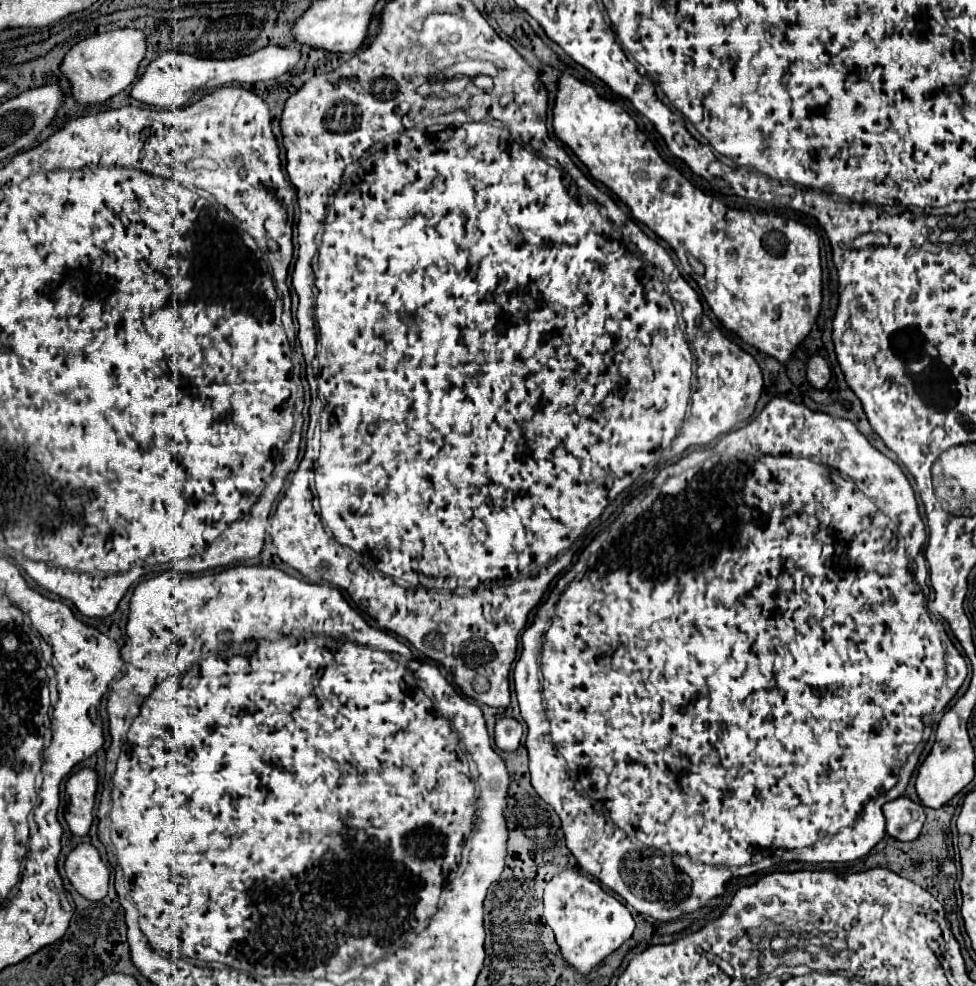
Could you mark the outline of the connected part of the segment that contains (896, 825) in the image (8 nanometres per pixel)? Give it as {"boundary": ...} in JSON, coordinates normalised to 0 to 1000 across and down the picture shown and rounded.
{"boundary":[[[923,807],[919,811],[913,811],[905,817],[907,826],[907,842],[913,850],[931,854],[938,852],[944,844],[944,838],[948,834],[948,822],[944,815],[931,811],[929,807]]]}

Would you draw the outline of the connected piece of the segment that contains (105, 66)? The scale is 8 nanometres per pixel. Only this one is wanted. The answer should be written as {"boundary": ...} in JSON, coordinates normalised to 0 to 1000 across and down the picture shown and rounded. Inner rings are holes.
{"boundary":[[[122,28],[122,30],[97,34],[79,43],[65,57],[60,71],[73,85],[73,97],[83,108],[91,108],[91,105],[108,103],[110,99],[134,87],[138,81],[142,63],[149,59],[149,51],[151,51],[151,43],[147,32],[134,30],[134,28]]]}

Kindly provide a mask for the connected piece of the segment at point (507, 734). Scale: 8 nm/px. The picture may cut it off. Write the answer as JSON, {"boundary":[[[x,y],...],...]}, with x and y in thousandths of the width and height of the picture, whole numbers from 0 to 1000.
{"boundary":[[[511,728],[507,734],[507,755],[517,763],[528,763],[534,751],[536,738],[528,728]]]}

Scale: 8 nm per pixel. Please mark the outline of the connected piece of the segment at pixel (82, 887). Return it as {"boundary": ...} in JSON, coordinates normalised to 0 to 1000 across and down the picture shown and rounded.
{"boundary":[[[81,856],[67,872],[71,897],[89,913],[99,915],[110,909],[112,880],[93,856]]]}

